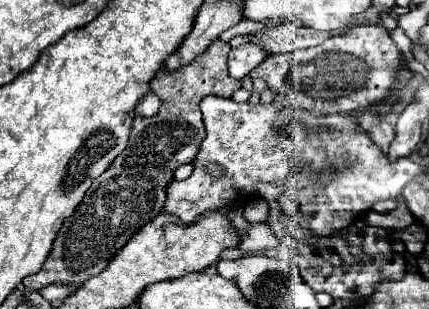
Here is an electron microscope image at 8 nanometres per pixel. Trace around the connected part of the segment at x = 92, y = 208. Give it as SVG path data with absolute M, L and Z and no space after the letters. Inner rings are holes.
M217 39L183 69L177 69L175 73L159 71L155 75L151 81L151 91L163 101L159 113L149 119L135 115L129 147L115 157L103 175L95 179L75 213L63 221L63 227L59 229L53 249L41 271L23 279L27 289L43 289L53 283L63 283L71 289L77 289L89 277L99 275L109 265L111 257L145 223L163 211L165 187L173 179L173 171L195 159L205 137L205 127L199 113L199 97L231 97L231 93L241 87L241 81L231 79L227 73L229 49L229 43Z

